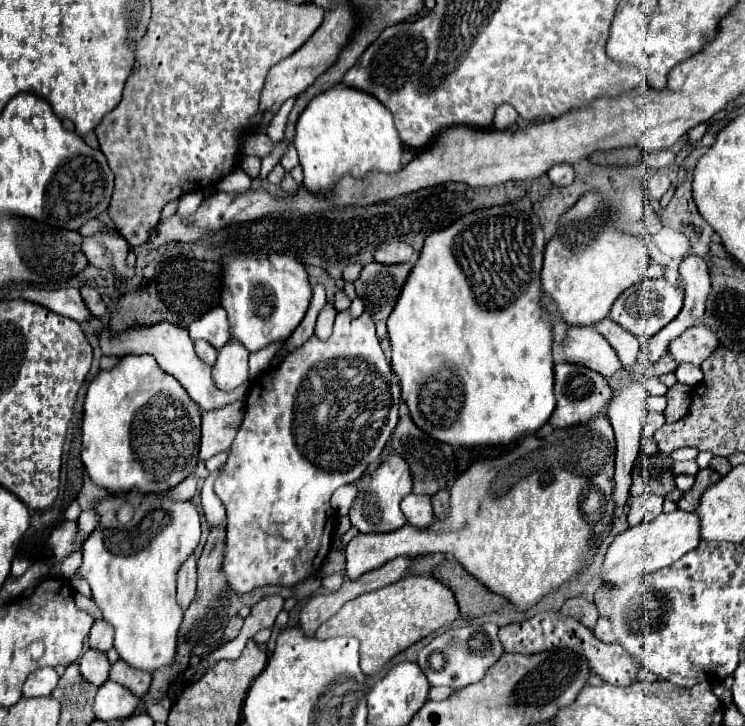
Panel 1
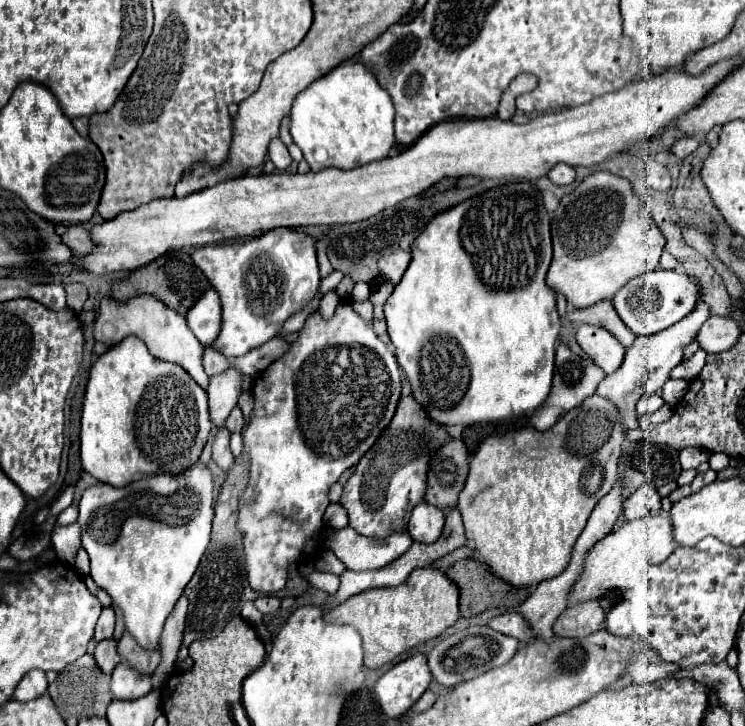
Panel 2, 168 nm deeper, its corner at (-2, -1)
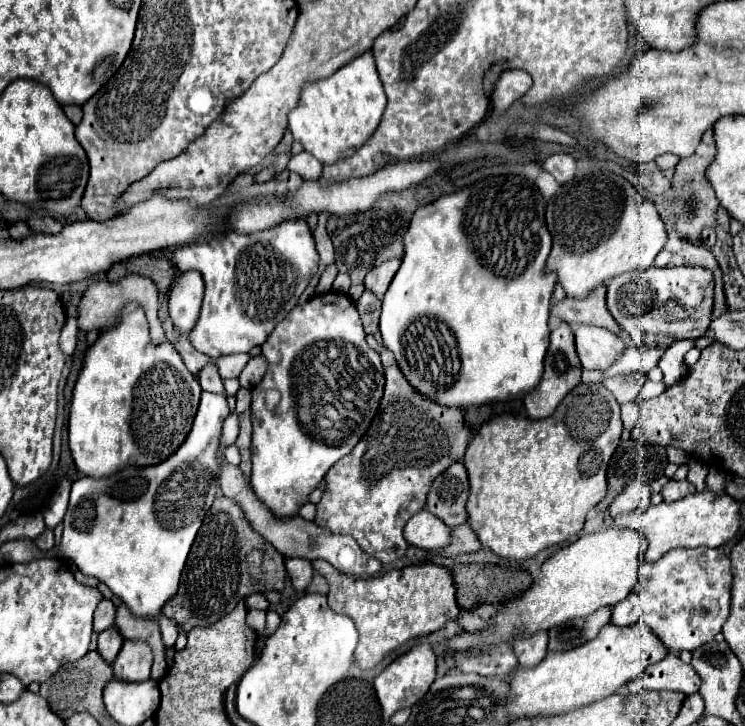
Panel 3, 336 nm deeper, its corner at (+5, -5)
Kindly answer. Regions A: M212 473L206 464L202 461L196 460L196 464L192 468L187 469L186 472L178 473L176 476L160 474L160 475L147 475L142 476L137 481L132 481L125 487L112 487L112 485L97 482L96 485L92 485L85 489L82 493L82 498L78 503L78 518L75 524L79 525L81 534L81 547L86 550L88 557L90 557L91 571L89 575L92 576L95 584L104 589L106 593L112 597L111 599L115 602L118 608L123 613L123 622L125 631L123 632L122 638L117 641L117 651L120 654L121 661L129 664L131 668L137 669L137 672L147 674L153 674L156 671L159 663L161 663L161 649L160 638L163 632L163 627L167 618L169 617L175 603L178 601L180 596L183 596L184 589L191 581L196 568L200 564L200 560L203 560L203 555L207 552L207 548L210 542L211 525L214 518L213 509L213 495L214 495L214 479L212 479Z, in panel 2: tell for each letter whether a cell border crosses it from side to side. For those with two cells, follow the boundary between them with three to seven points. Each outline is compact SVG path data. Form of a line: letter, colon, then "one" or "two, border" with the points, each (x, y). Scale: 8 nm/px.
A: two, border (125, 629), (142, 647), (148, 649), (158, 648)

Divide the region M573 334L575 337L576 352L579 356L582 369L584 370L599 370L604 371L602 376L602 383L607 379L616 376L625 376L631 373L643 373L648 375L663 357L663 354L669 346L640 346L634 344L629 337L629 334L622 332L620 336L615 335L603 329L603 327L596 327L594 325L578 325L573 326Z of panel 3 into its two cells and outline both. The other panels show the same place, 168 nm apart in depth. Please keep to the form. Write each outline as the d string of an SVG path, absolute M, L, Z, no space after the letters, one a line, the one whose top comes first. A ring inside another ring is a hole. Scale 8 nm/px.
M594 325L573 326L576 352L582 369L604 371L613 365L621 352L625 350L625 342L621 336L615 335Z
M622 332L620 336L625 342L625 350L621 352L620 357L617 358L617 361L613 365L604 370L602 383L607 381L607 379L616 376L625 376L631 373L648 375L654 367L658 366L661 357L669 349L667 345L640 346L634 344L626 332Z

